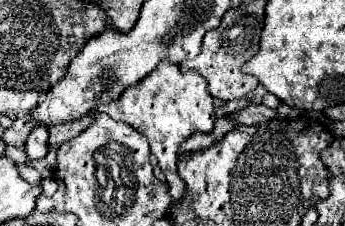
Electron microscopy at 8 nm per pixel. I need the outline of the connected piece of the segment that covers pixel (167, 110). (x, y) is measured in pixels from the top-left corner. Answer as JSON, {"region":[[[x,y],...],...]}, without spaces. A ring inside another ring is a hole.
{"region":[[[163,60],[151,76],[145,76],[139,84],[125,88],[119,98],[111,100],[109,104],[99,104],[99,112],[105,112],[113,116],[113,120],[127,122],[135,130],[147,136],[151,154],[157,156],[159,166],[167,178],[169,194],[171,194],[171,206],[179,204],[183,198],[185,182],[177,174],[177,150],[181,142],[185,142],[193,132],[209,132],[215,124],[215,112],[213,112],[213,98],[207,90],[205,78],[197,70],[181,72],[181,68],[169,60]]]}

